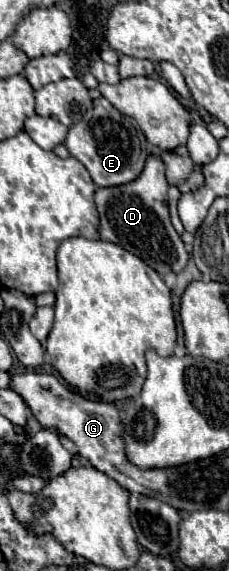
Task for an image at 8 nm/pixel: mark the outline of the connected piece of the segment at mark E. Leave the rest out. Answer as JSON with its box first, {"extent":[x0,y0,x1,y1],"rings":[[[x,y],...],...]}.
{"extent":[64,98,148,188],"rings":[[[104,98],[96,100],[92,118],[88,122],[82,120],[68,130],[64,146],[74,158],[78,158],[88,168],[92,180],[100,188],[122,186],[122,184],[136,180],[148,158],[148,142],[142,130],[138,128],[136,120],[118,112]]]}

